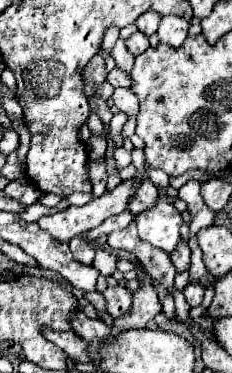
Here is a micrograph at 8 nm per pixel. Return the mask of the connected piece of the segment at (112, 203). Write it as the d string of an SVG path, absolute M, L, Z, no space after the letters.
M136 178L126 180L116 190L106 192L84 206L70 206L68 210L44 216L38 220L38 224L42 230L50 230L52 236L58 236L58 240L68 242L70 238L80 236L82 232L92 230L94 226L100 226L108 216L124 212L126 200L134 194L136 186L138 186Z

